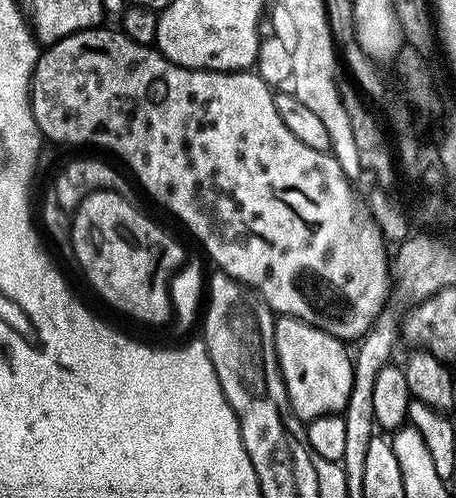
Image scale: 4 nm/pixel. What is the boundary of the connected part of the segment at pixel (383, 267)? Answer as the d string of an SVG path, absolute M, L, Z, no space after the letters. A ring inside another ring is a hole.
M97 26L62 38L57 44L45 47L32 71L32 87L30 103L36 125L40 127L41 137L57 140L60 144L97 144L108 152L113 152L130 171L136 180L165 208L173 212L188 227L188 232L204 247L204 252L217 265L219 271L241 284L252 289L261 300L265 300L273 313L282 316L293 316L310 326L318 326L318 330L326 330L326 334L334 334L334 338L345 342L359 341L370 330L370 326L380 319L385 311L384 303L388 300L388 291L394 288L390 271L390 252L386 247L384 233L379 223L360 213L360 204L352 193L353 181L349 180L331 152L314 150L303 142L298 142L294 134L290 134L286 122L282 122L282 114L278 114L276 97L273 89L255 71L246 72L211 72L210 70L194 70L183 68L170 62L155 47L134 42L123 31Z

